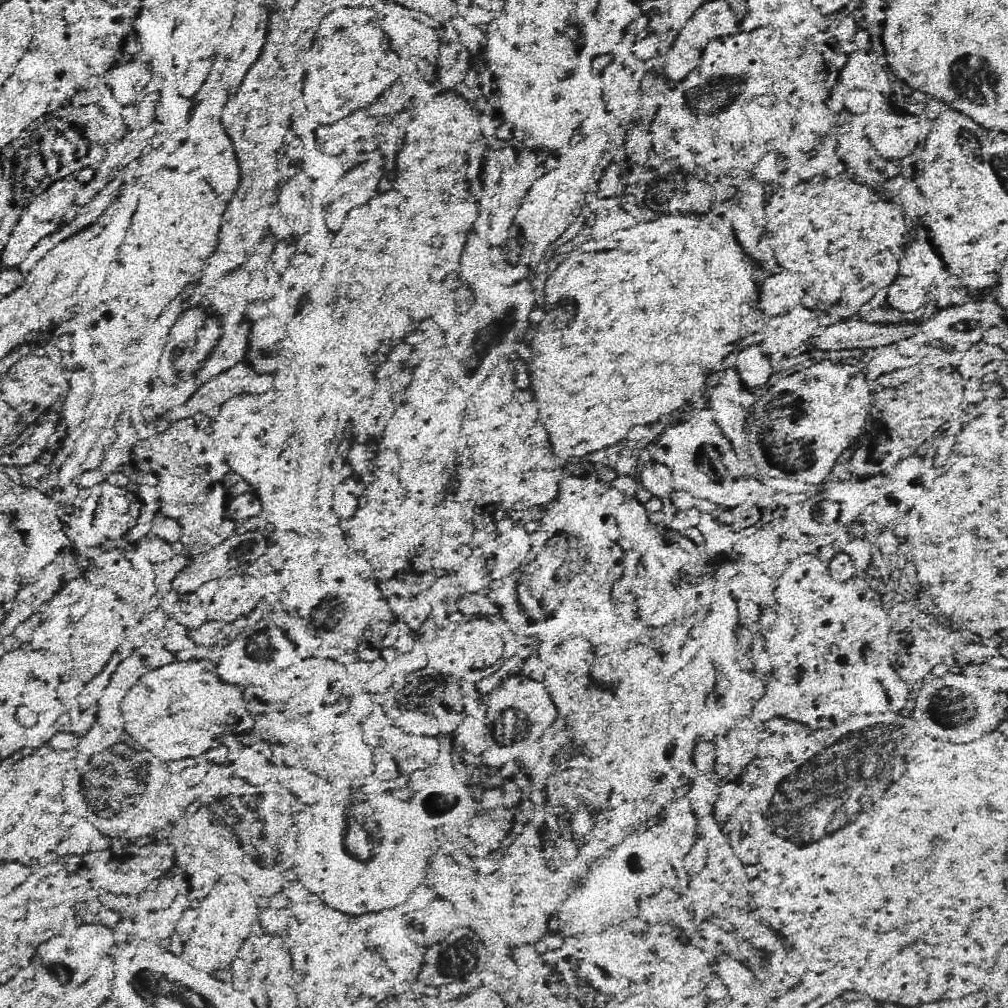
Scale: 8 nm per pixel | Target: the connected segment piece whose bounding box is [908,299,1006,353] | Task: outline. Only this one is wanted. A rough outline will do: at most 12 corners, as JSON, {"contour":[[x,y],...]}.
{"contour":[[970,301],[918,313],[908,337],[940,341],[964,353],[1006,311],[994,301]]}

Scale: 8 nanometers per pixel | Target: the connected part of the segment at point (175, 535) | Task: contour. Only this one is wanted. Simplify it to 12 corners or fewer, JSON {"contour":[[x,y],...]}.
{"contour":[[172,519],[156,521],[152,533],[168,543],[178,541],[180,527]]}

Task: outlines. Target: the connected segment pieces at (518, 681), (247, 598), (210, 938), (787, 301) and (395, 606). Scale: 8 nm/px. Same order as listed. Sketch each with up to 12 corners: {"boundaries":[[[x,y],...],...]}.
{"boundaries":[[[508,675],[488,701],[482,765],[538,743],[558,711],[544,681]],[[254,577],[224,579],[208,619],[230,625],[266,597]],[[226,875],[198,905],[184,959],[226,969],[258,919],[256,897]],[[772,273],[760,291],[766,315],[800,303],[804,285],[798,273]],[[388,597],[388,605],[396,617],[406,611],[408,597]]]}

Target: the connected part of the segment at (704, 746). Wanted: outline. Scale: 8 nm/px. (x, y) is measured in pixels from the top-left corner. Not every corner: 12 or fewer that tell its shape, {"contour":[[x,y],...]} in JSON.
{"contour":[[696,743],[694,763],[700,769],[714,765],[714,745]]}

